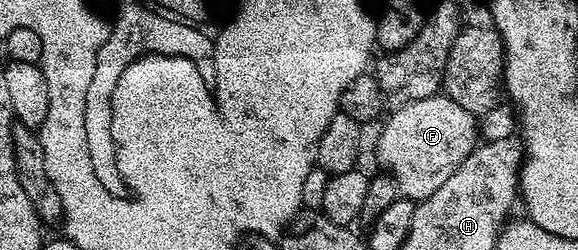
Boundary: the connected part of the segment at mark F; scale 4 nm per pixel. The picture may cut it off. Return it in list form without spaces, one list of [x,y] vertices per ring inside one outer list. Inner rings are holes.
[[[440,92],[425,100],[406,102],[386,115],[387,123],[375,142],[375,154],[384,171],[395,181],[400,195],[418,204],[424,202],[467,159],[477,145],[480,127],[476,115],[465,112],[446,93]]]

